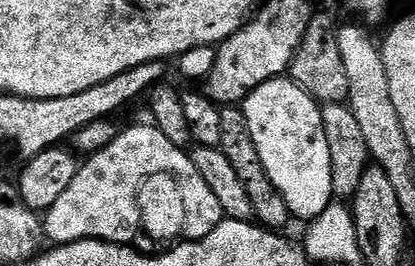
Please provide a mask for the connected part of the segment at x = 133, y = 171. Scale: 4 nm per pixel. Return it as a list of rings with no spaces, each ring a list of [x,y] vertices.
[[[132,124],[119,132],[108,148],[89,155],[79,165],[76,180],[72,180],[56,204],[45,211],[45,237],[59,246],[89,238],[133,243],[142,225],[140,216],[134,214],[134,186],[138,186],[138,178],[142,178],[142,174],[154,174],[154,170],[174,170],[174,174],[182,174],[182,186],[186,186],[186,230],[190,230],[191,242],[208,236],[212,228],[224,221],[220,204],[216,196],[212,196],[212,188],[208,188],[200,172],[196,172],[189,153],[172,144],[172,140],[167,140],[164,132],[155,126]]]

